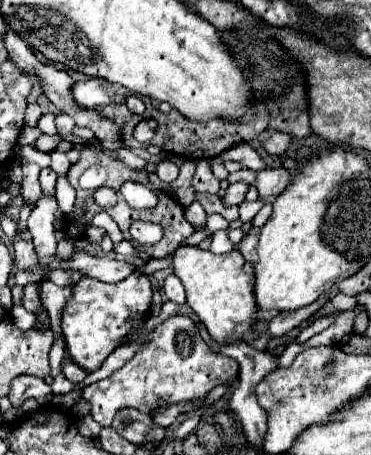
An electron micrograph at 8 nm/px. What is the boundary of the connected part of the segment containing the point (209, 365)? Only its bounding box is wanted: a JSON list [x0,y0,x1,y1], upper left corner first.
[82,315,238,427]

